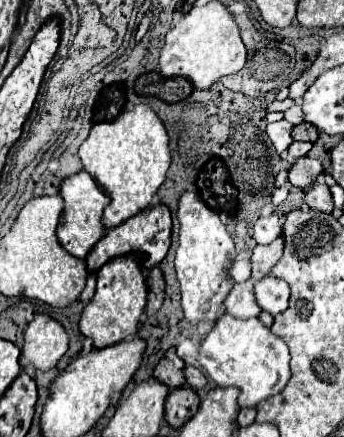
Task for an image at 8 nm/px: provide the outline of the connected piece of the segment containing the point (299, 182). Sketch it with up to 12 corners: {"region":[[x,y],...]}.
{"region":[[298,158],[288,170],[288,182],[306,188],[322,176],[320,160]]}

